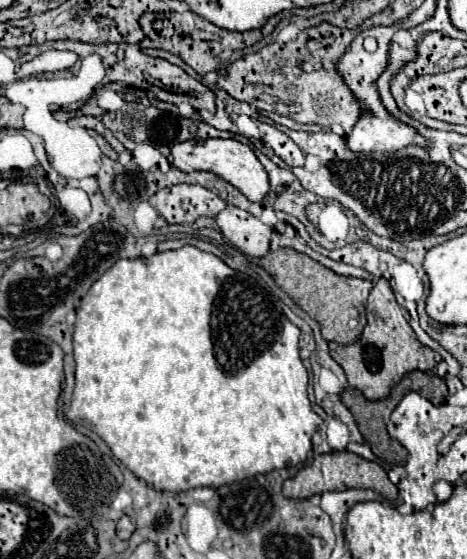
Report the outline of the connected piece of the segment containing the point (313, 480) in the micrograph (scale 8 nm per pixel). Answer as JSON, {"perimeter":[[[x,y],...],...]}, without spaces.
{"perimeter":[[[332,451],[332,453],[326,453],[326,455],[318,455],[312,463],[312,471],[310,471],[310,465],[308,465],[308,467],[300,469],[292,479],[284,481],[282,493],[290,499],[306,499],[306,497],[312,497],[316,493],[344,491],[344,489],[352,489],[352,487],[372,489],[372,491],[376,491],[376,493],[380,493],[380,495],[384,495],[386,499],[392,499],[392,501],[398,497],[398,487],[388,479],[388,475],[386,475],[386,471],[382,469],[380,463],[362,459],[360,455],[350,453],[350,451]]]}

